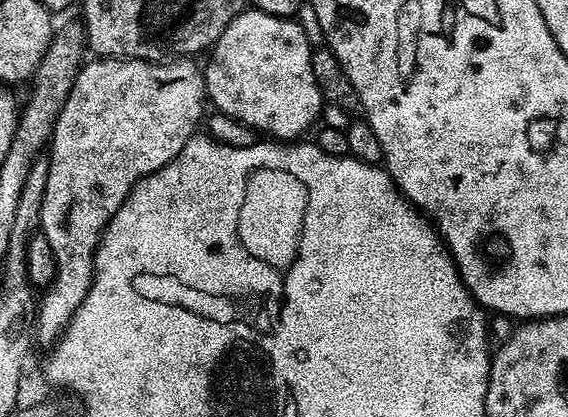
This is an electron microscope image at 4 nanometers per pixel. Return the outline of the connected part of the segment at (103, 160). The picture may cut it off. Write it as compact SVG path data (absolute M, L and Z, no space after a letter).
M104 57L102 59L88 60L75 76L75 82L69 91L67 102L64 103L62 111L55 118L55 131L51 134L49 142L50 167L48 182L45 184L44 199L41 202L39 228L42 237L49 243L49 247L53 251L55 278L51 285L46 286L44 293L47 294L44 295L43 302L40 300L37 305L37 316L33 321L33 337L38 344L40 341L41 344L47 345L46 347L54 346L55 342L63 336L63 330L67 328L67 325L73 319L77 307L81 307L81 303L87 298L91 280L95 278L95 248L99 246L99 238L113 219L113 215L117 215L119 208L127 202L127 197L131 194L133 186L150 173L155 173L161 167L168 165L181 151L181 147L185 147L185 143L189 143L189 139L196 136L198 129L195 128L198 125L200 128L201 122L205 117L203 101L205 105L208 95L204 70L200 66L198 69L194 65L195 63L191 59L171 59L166 63L152 63L149 61L129 61L118 57Z

